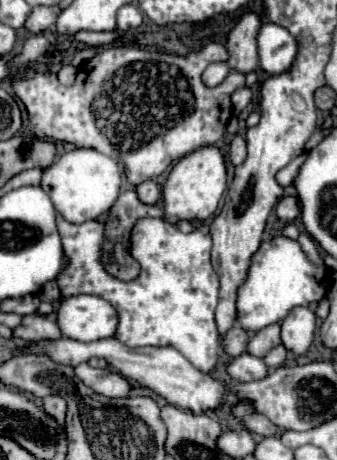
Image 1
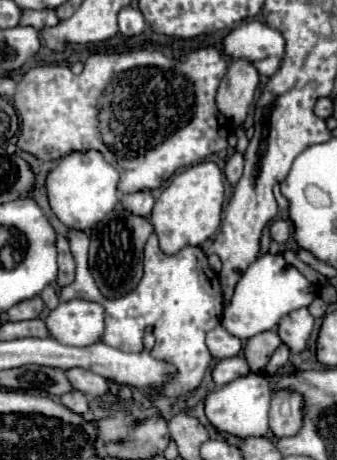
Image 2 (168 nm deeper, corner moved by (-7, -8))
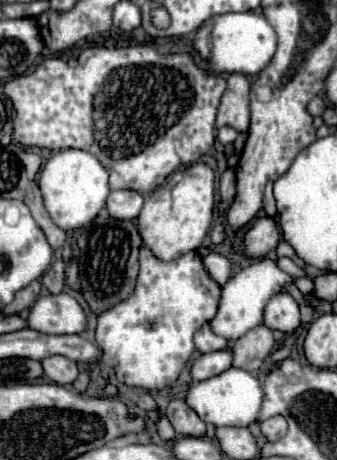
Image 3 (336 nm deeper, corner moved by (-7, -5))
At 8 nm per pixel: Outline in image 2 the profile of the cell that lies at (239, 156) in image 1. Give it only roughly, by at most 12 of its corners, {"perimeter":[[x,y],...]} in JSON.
{"perimeter":[[235,152],[225,166],[225,176],[237,184],[243,176],[243,154]]}

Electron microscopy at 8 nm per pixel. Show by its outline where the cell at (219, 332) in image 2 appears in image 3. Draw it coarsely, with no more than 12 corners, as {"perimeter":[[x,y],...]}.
{"perimeter":[[203,325],[195,333],[199,353],[219,351],[227,341]]}

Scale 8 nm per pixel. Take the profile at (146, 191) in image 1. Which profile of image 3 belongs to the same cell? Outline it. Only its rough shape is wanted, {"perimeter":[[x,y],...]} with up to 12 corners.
{"perimeter":[[111,191],[111,217],[131,221],[143,207],[137,191]]}

